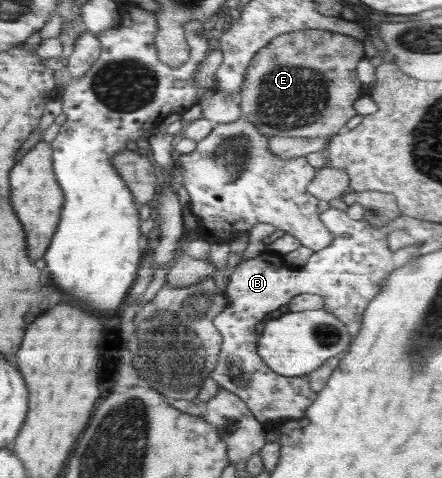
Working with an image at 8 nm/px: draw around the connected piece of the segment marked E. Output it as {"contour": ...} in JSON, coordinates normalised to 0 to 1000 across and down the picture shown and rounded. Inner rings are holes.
{"contour":[[[726,59],[643,69],[640,73],[618,79],[618,84],[609,86],[604,96],[590,100],[590,107],[572,117],[572,126],[563,130],[563,142],[559,142],[559,151],[554,151],[554,167],[550,167],[550,180],[545,180],[545,195],[541,199],[543,232],[548,234],[550,245],[566,257],[572,257],[572,264],[590,280],[597,280],[609,289],[667,287],[667,274],[681,270],[681,266],[708,266],[713,274],[704,274],[704,282],[735,282],[735,287],[740,287],[740,282],[753,287],[762,282],[762,278],[774,276],[781,272],[787,253],[799,247],[801,241],[808,241],[799,215],[803,215],[812,203],[821,201],[819,174],[812,169],[805,149],[812,126],[826,119],[819,86],[821,84],[774,69],[726,63]]]}

